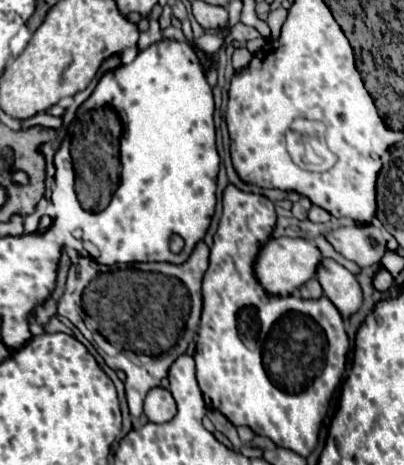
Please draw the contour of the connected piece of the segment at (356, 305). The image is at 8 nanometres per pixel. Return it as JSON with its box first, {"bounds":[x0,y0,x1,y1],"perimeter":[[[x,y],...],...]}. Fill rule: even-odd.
{"bounds":[318,258,364,318],"perimeter":[[[324,258],[318,266],[318,280],[322,284],[324,296],[338,308],[344,318],[350,318],[360,310],[364,302],[362,288],[354,274],[350,274],[344,266],[334,262],[332,258]]]}

